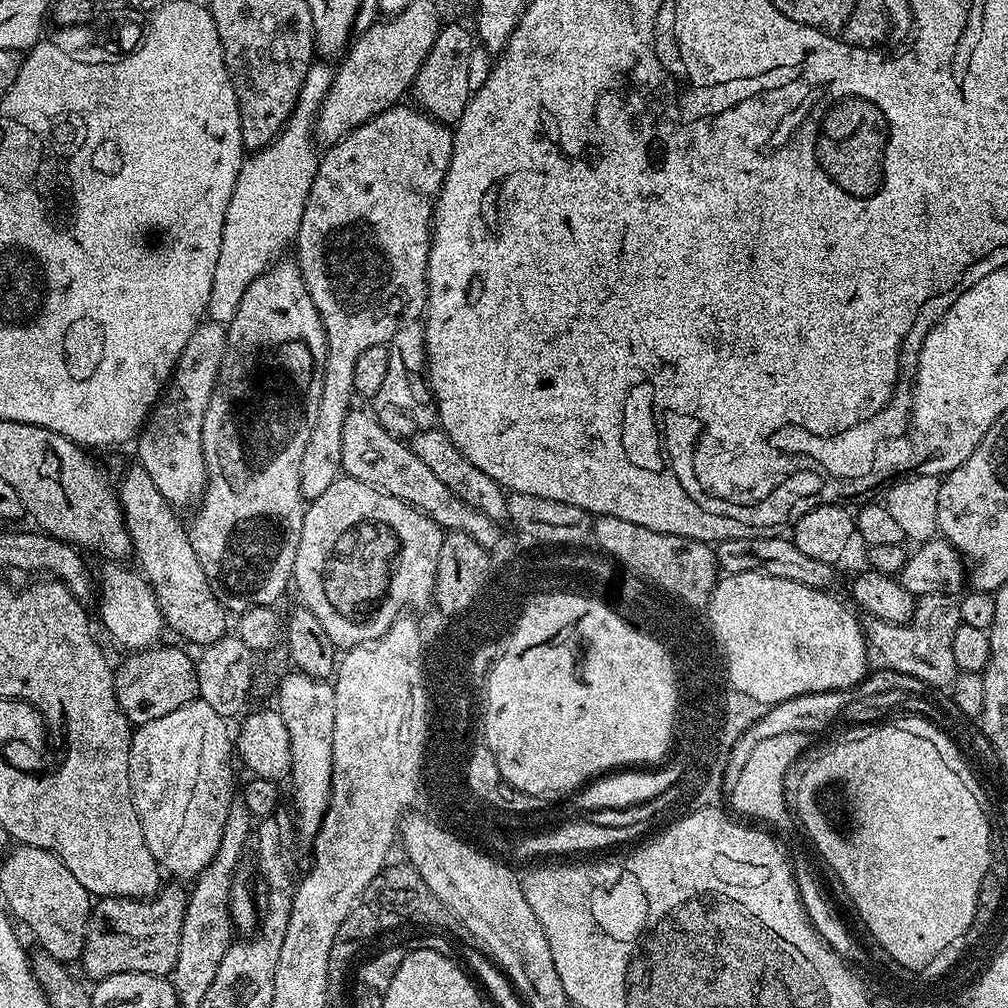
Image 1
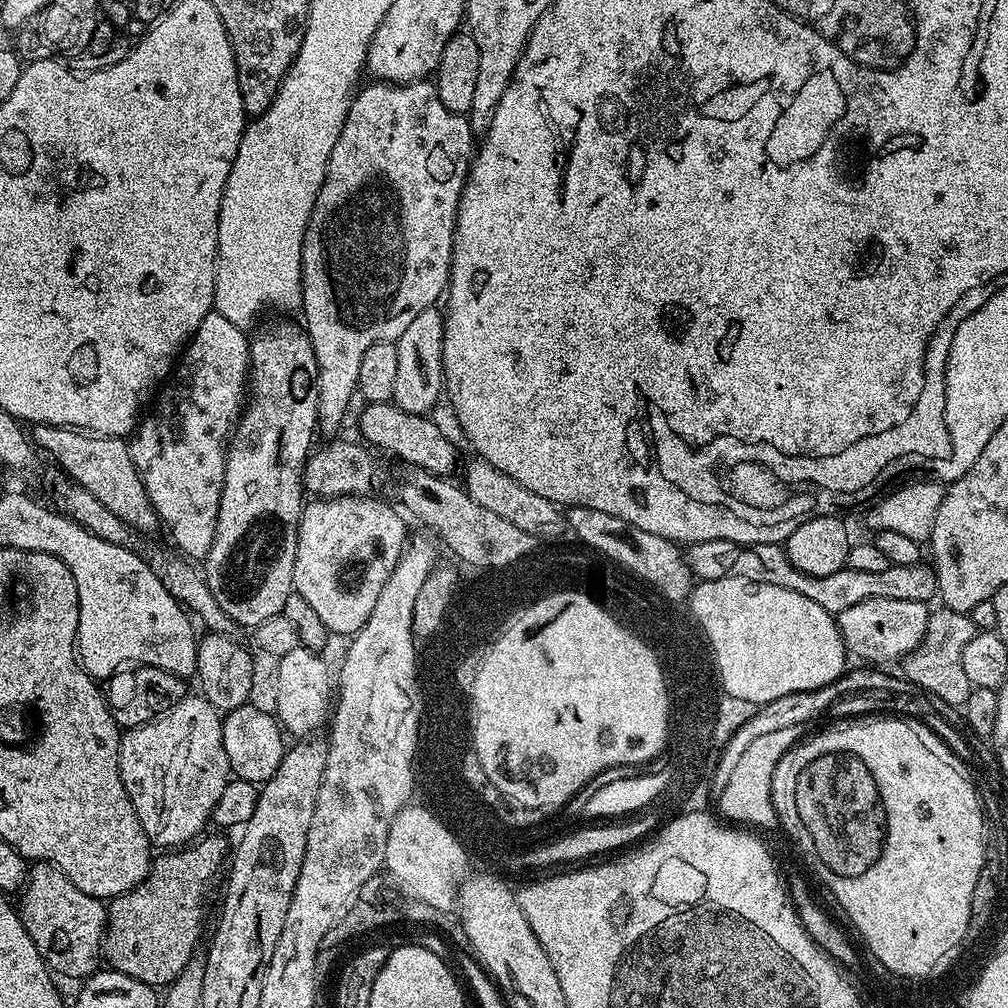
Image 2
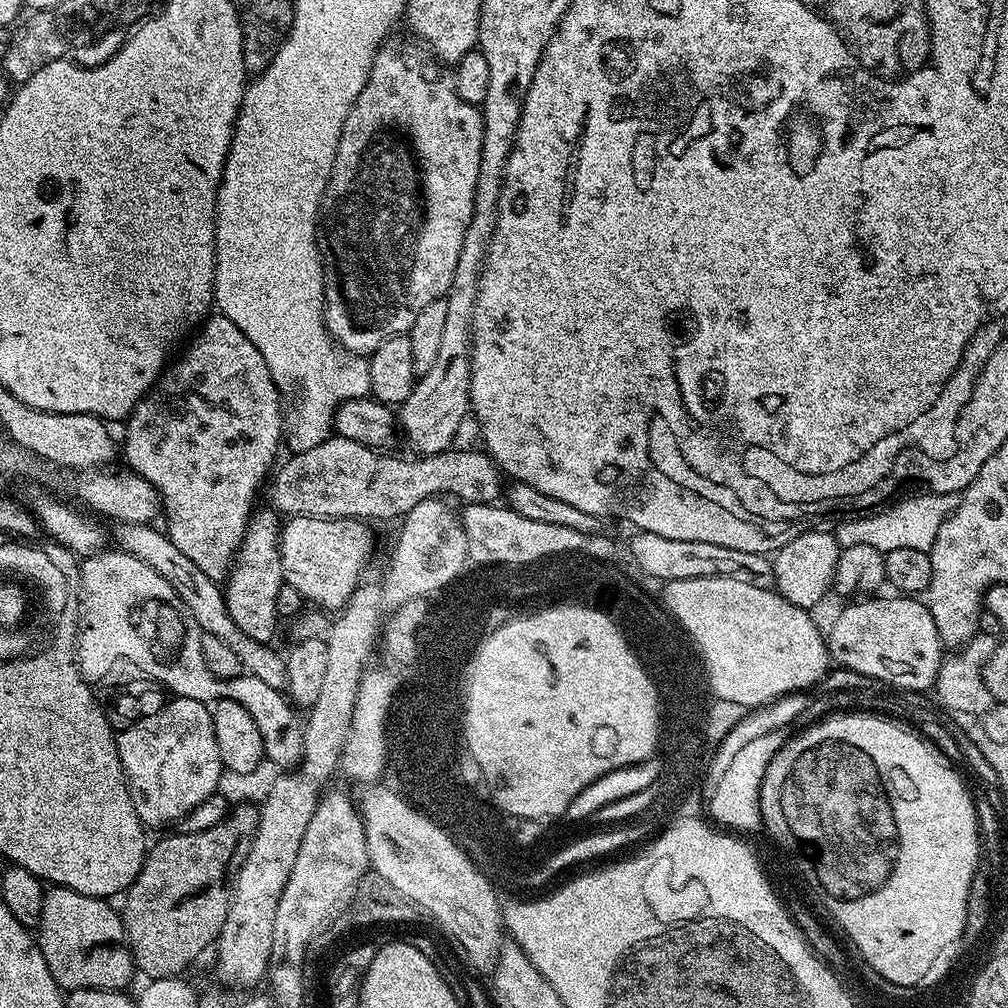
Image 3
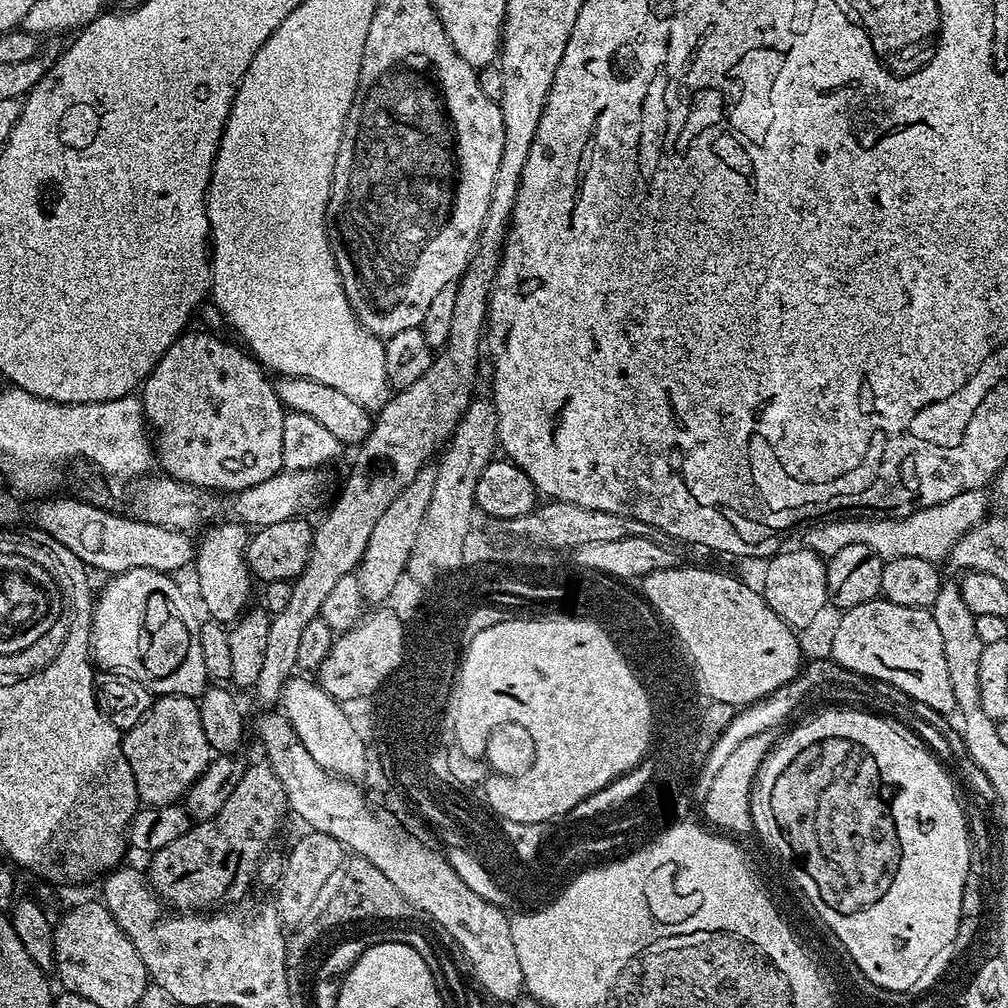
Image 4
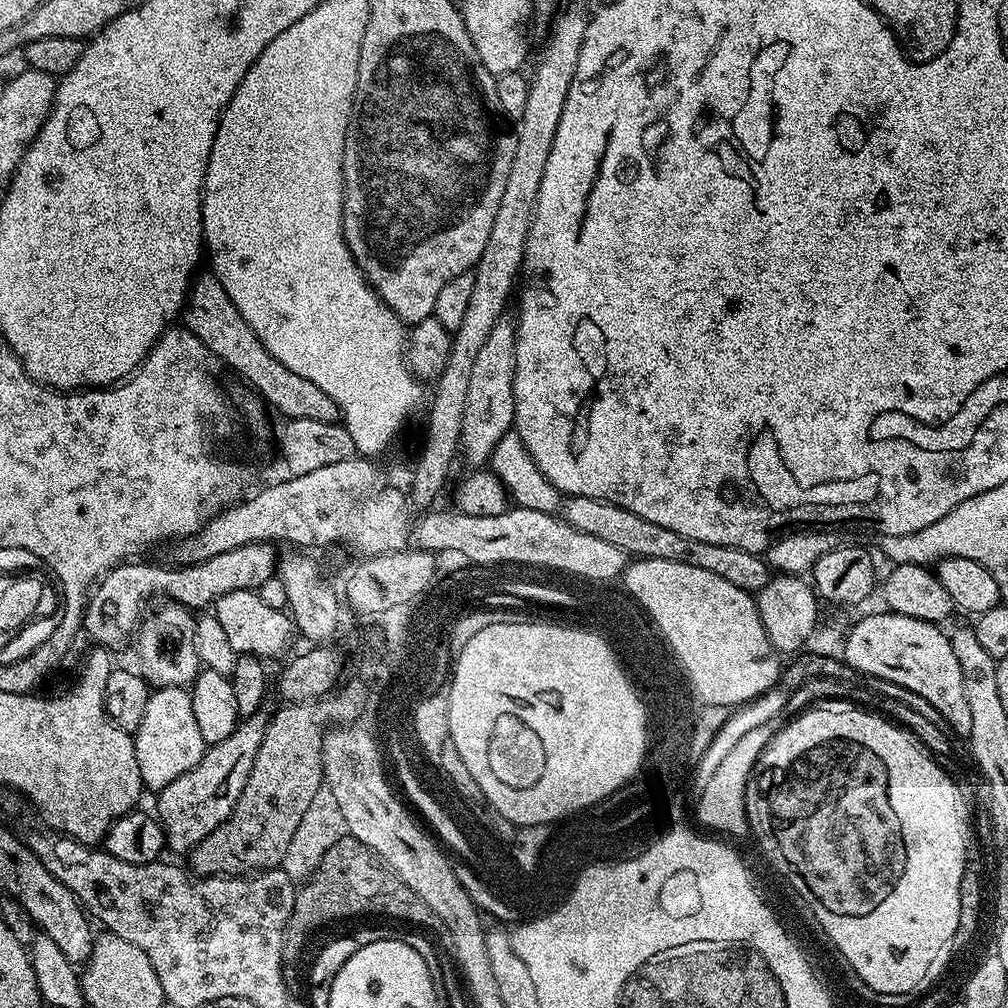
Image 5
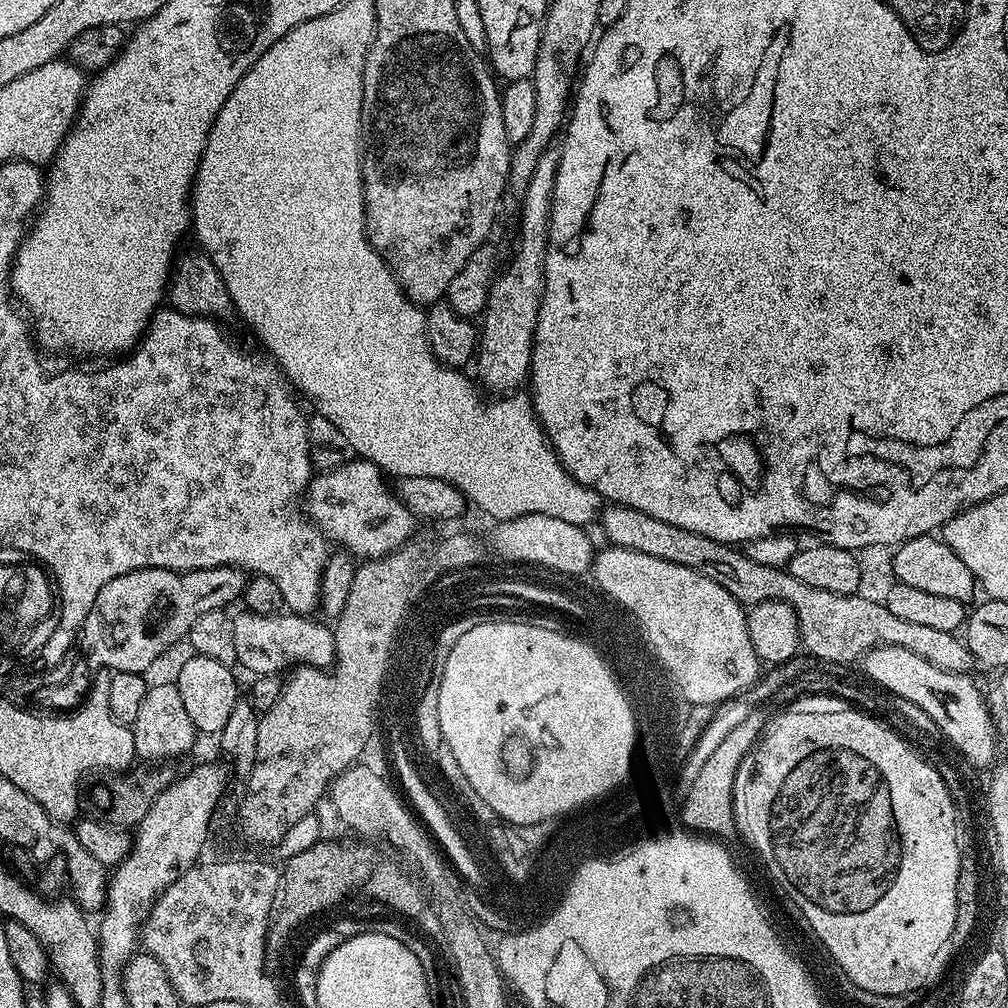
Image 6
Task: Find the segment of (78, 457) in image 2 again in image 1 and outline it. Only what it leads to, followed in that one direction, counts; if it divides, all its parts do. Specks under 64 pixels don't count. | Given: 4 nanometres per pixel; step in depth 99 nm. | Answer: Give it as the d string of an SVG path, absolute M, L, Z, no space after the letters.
M133 466L121 478L120 484L118 480L118 495L124 524L132 539L134 560L137 560L135 563L142 569L144 579L156 595L165 625L195 646L221 640L229 631L229 617L214 590L210 590L202 562L198 562L198 554L194 554L185 521L176 517L179 516L177 509L168 504L166 498L162 498L150 474L146 474L146 470L139 466Z

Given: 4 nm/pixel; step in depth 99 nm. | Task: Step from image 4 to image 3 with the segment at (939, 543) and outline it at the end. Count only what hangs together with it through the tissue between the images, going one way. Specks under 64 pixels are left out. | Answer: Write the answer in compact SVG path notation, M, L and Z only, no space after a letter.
M924 490L921 493L921 496L908 496L905 500L897 499L874 512L841 519L837 523L841 524L834 528L834 535L841 549L850 546L874 546L874 550L882 553L903 549L931 553L934 538L938 538L938 526L946 522L949 514L958 506L960 498L955 492Z

